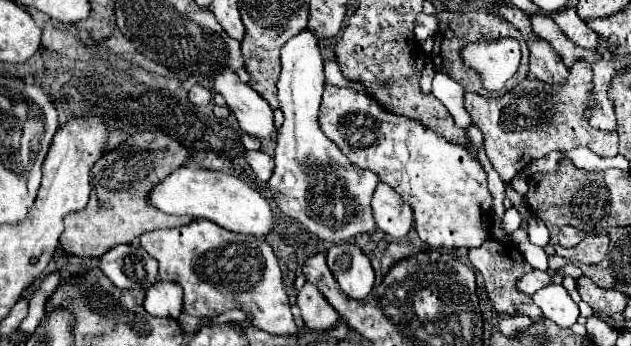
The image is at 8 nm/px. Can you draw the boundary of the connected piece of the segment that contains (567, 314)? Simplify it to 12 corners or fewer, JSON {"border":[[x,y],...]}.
{"border":[[562,284],[540,288],[532,302],[562,328],[578,320],[578,306]]}

